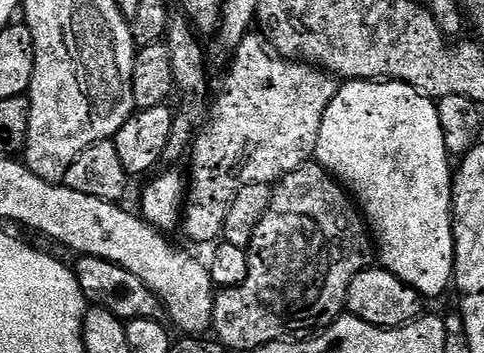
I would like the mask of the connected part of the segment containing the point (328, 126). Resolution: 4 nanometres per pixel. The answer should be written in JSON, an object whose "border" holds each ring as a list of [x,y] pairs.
{"border":[[[344,81],[325,112],[325,120],[321,120],[314,161],[353,191],[377,239],[382,269],[396,274],[427,300],[452,289],[453,162],[447,152],[436,99],[428,98],[408,82]]]}

